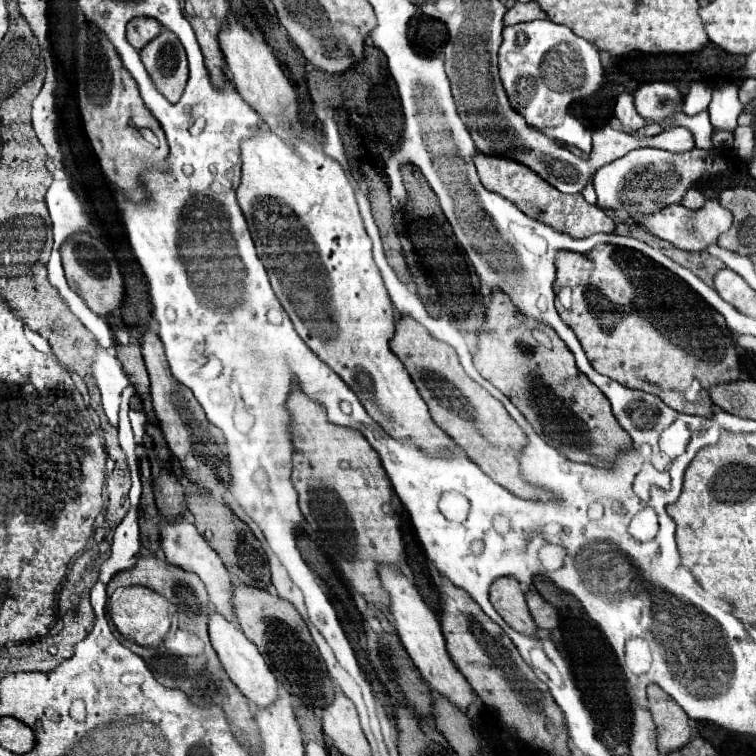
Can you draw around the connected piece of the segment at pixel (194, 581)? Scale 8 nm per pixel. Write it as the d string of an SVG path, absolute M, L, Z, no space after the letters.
M140 557L138 563L134 565L134 569L122 571L110 581L108 595L112 595L114 589L118 589L118 587L130 587L130 585L142 585L142 587L156 591L158 595L166 597L172 605L176 605L180 611L186 611L190 619L202 619L202 627L208 627L208 605L210 605L208 593L204 589L204 583L194 573L182 571L180 567L172 567L170 563L166 563L158 557Z

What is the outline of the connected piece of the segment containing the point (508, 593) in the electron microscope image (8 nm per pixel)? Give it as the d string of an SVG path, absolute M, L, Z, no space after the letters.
M500 577L490 585L490 603L500 613L500 617L518 633L536 635L536 623L530 619L530 611L526 607L524 591L520 583L512 577Z

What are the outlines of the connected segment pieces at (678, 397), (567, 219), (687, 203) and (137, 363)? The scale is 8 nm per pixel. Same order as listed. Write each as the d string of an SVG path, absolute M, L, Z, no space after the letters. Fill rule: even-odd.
M598 245L594 251L590 251L590 255L560 251L556 287L572 289L572 307L566 309L560 303L556 303L556 307L562 321L568 323L578 335L592 367L624 387L654 393L678 413L712 417L714 403L708 395L708 389L720 383L742 379L736 345L724 317L714 311L698 293L694 293L682 279L638 251L614 245ZM692 381L702 385L700 401L688 393Z
M476 151L474 165L476 165L476 171L478 171L482 185L488 191L498 193L504 199L512 201L522 213L526 213L528 217L532 217L536 221L546 223L548 227L554 227L554 231L566 233L572 239L584 239L584 237L590 237L594 233L612 233L614 231L614 221L602 209L598 209L596 205L588 205L584 197L560 193L556 187L542 181L540 175L536 175L532 169L528 169L526 165L522 165L518 161L492 159L490 155Z
M690 189L686 195L684 195L684 199L682 199L682 205L686 207L686 209L692 209L692 211L696 211L696 209L700 209L702 205L704 205L704 195L700 193L700 191L696 191L696 189Z
M118 345L116 353L118 353L118 359L120 359L130 383L136 389L136 395L142 401L148 399L150 397L150 379L148 379L148 371L142 361L138 345Z

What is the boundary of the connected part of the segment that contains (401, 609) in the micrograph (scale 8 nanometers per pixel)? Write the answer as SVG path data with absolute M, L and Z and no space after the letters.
M386 565L386 569L380 569L380 579L382 579L382 587L390 593L392 603L390 603L390 613L396 625L396 631L402 639L404 649L408 651L410 659L414 661L414 665L420 669L422 677L428 681L428 685L432 687L432 691L440 693L444 699L448 699L454 707L458 707L462 713L468 711L468 707L474 703L474 695L472 695L472 687L470 683L466 683L466 679L462 677L462 673L454 667L454 663L450 661L450 655L446 651L446 641L444 635L440 631L440 623L436 619L436 615L432 613L432 609L422 601L420 593L416 591L416 587L402 575L398 573L394 567Z

